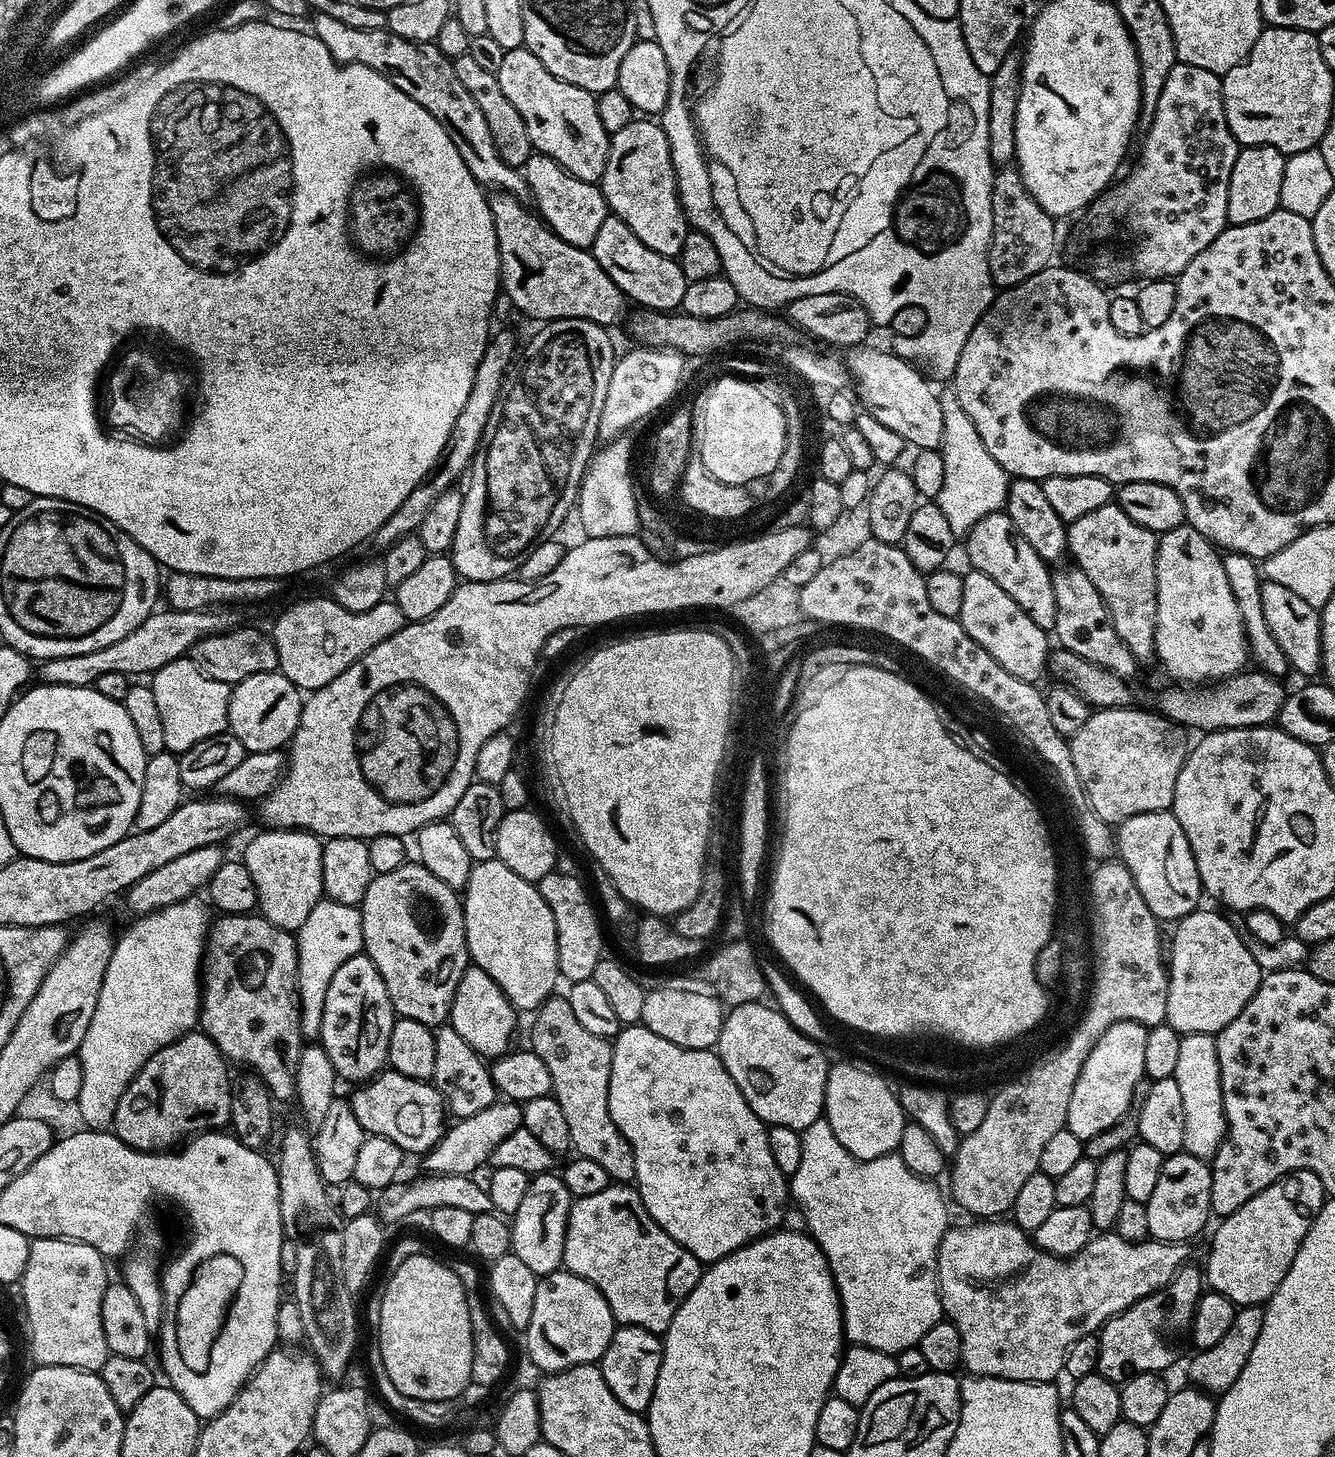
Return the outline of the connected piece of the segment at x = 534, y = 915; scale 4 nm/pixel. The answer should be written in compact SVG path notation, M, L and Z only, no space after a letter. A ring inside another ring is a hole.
M478 860L473 863L468 885L462 890L462 903L471 963L486 970L486 974L498 982L502 994L506 994L517 1013L535 1013L542 1002L557 991L558 981L558 934L554 930L554 914L550 914L550 906L546 906L539 887L533 881L514 874L514 870L501 860Z

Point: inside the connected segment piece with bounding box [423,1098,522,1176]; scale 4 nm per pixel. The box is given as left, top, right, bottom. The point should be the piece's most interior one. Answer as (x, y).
(464, 1148)

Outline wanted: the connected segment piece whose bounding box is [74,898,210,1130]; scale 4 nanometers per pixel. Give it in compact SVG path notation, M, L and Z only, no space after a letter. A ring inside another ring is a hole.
M189 898L182 902L174 902L165 908L159 908L153 912L146 912L141 915L134 924L130 925L124 932L124 937L115 941L112 957L110 958L110 966L106 966L106 978L102 978L102 990L98 994L98 1006L94 1006L94 1018L90 1018L90 1030L86 1030L86 1038L82 1038L80 1043L79 1057L82 1062L82 1091L78 1093L74 1108L80 1111L80 1120L85 1129L88 1130L108 1130L112 1128L112 1119L118 1110L118 1102L122 1098L122 1094L126 1090L126 1086L130 1086L130 1082L138 1074L138 1070L142 1070L142 1066L146 1066L148 1061L155 1052L162 1050L166 1046L170 1046L177 1038L193 1031L197 1027L200 1019L200 989L202 987L202 965L204 962L204 944L208 940L208 930L210 927L209 909L206 907L205 901L200 898Z

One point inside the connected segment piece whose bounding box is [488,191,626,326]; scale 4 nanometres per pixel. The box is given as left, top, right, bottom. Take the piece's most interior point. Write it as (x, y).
(546, 278)

